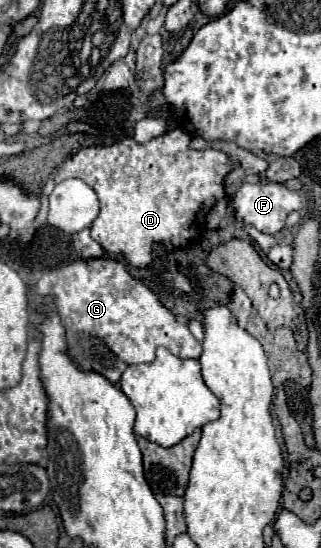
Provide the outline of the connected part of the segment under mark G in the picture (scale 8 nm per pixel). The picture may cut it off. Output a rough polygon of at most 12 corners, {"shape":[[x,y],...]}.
{"shape":[[112,258],[38,278],[78,370],[118,384],[202,344]]}

